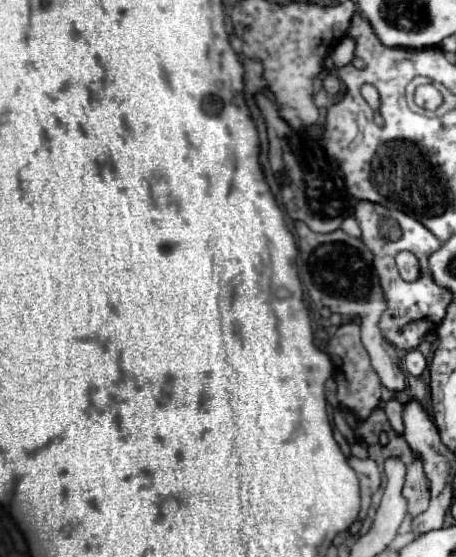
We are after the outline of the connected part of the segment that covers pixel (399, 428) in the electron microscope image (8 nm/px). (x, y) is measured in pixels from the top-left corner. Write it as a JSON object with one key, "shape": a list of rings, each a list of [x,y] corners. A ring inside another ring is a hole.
{"shape":[[[393,397],[393,399],[389,399],[387,403],[385,403],[385,413],[387,413],[387,417],[389,417],[389,421],[391,421],[391,425],[393,425],[393,429],[395,429],[395,433],[397,435],[401,435],[403,433],[403,419],[401,419],[401,411],[403,411],[403,405]]]}

